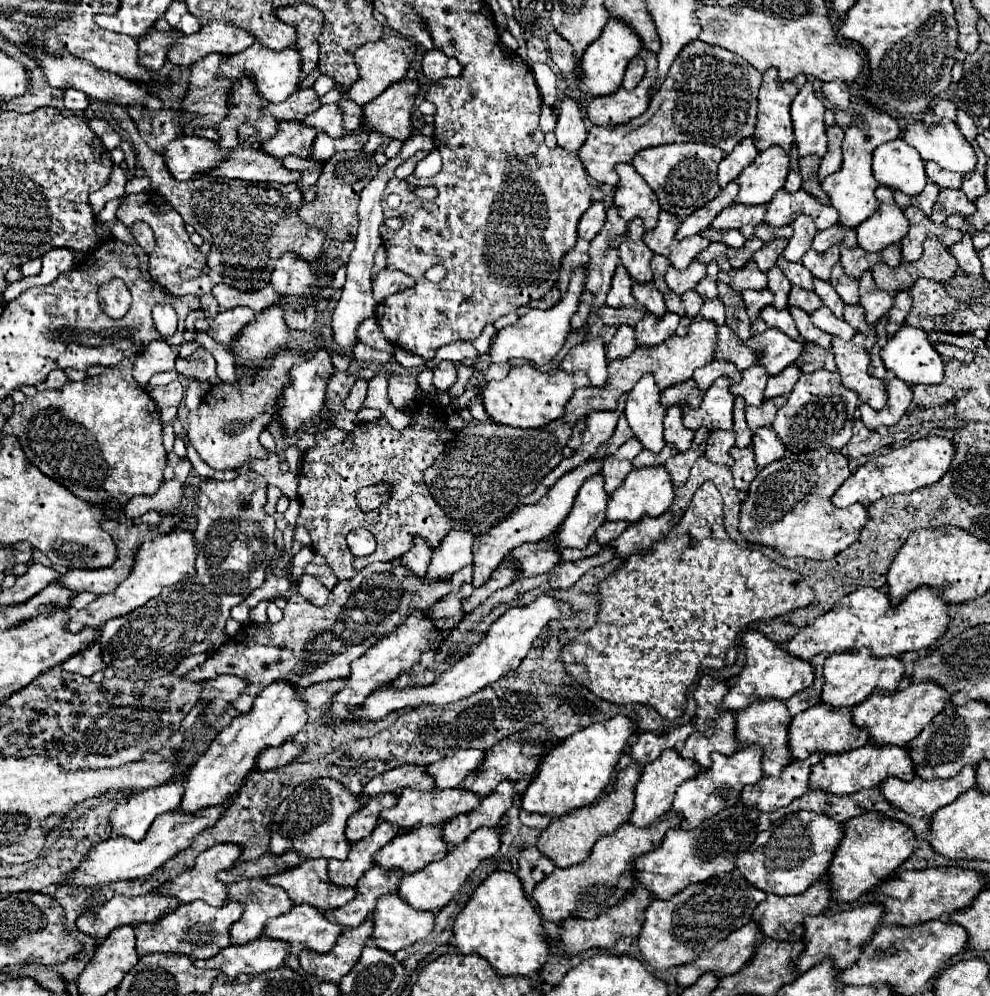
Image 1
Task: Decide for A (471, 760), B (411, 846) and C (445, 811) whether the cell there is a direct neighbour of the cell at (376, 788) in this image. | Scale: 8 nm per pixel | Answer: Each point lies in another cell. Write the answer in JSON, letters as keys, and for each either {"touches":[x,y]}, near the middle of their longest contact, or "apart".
{"A":{"touches":[432,776]},"B":"apart","C":{"touches":[415,788]}}

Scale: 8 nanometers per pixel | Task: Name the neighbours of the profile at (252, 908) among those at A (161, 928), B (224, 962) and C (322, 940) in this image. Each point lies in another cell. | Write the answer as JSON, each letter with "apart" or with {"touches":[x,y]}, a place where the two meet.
{"A":{"touches":[238,918]},"B":{"touches":[247,941]},"C":{"touches":[277,917]}}

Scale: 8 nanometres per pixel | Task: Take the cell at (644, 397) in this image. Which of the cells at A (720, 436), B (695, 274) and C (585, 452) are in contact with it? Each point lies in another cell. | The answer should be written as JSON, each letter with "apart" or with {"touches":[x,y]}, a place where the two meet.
{"A":"apart","B":"apart","C":{"touches":[625,403]}}

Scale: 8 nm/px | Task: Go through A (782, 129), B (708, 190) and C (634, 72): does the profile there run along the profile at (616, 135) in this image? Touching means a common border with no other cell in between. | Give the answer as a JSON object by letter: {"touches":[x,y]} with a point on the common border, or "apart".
{"A":{"touches":[757,103]},"B":{"touches":[681,142]},"C":"apart"}

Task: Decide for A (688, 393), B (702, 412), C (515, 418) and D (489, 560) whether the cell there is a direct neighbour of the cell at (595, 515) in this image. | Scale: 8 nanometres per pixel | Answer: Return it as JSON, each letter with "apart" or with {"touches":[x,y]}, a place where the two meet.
{"A":"apart","B":"apart","C":"apart","D":{"touches":[574,501]}}

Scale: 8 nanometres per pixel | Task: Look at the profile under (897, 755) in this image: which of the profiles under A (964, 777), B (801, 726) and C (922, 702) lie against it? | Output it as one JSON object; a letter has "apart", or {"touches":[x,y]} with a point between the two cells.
{"A":{"touches":[896,777]},"B":{"touches":[848,750]},"C":{"touches":[888,743]}}

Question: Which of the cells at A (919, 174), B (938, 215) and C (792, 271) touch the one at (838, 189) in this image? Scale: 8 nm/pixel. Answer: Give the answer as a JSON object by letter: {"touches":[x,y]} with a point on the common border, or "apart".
{"A":{"touches":[871,159]},"B":"apart","C":"apart"}

